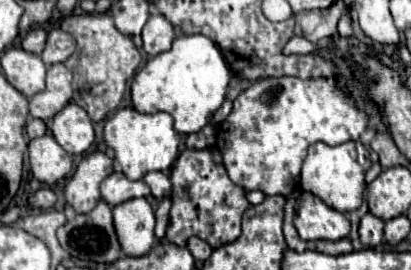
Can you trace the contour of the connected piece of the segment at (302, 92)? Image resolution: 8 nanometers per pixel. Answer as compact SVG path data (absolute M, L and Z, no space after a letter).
M272 77L272 79L260 79L260 81L252 83L246 91L242 91L242 93L234 99L234 109L232 109L232 113L226 117L224 123L220 123L216 147L218 147L218 151L220 151L222 157L224 157L224 167L226 167L228 175L230 175L230 179L232 179L236 185L240 185L244 191L260 189L264 195L288 195L288 193L292 193L292 191L298 187L298 183L300 183L300 167L302 167L304 157L306 157L306 151L308 151L308 147L310 147L312 143L322 141L322 143L326 143L326 145L340 145L340 143L346 143L346 141L358 141L358 137L362 135L362 131L364 131L366 127L368 127L366 115L360 113L360 111L334 87L332 81L328 81L328 79L308 79L308 81L304 81L304 79L298 79L298 77L278 77L278 79Z

